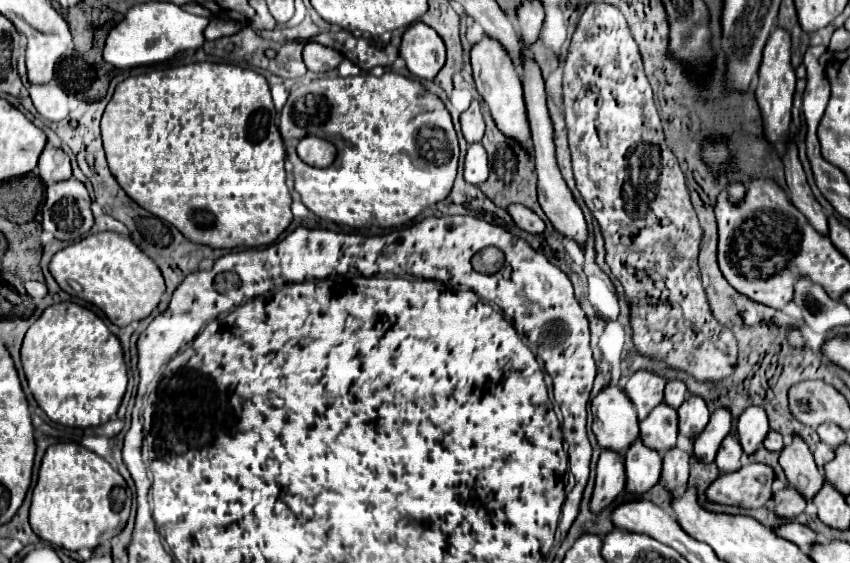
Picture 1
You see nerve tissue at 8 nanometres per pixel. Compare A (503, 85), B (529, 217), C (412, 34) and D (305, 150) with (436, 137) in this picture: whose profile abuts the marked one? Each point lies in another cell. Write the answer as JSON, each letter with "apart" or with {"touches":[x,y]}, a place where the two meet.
{"A":"apart","B":"apart","C":{"touches":[416,79]},"D":{"touches":[319,137]}}

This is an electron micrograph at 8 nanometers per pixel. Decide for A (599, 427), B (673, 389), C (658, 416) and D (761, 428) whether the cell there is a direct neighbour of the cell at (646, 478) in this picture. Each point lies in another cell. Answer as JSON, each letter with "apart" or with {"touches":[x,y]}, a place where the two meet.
{"A":{"touches":[631,443]},"B":"apart","C":{"touches":[648,445]},"D":"apart"}

